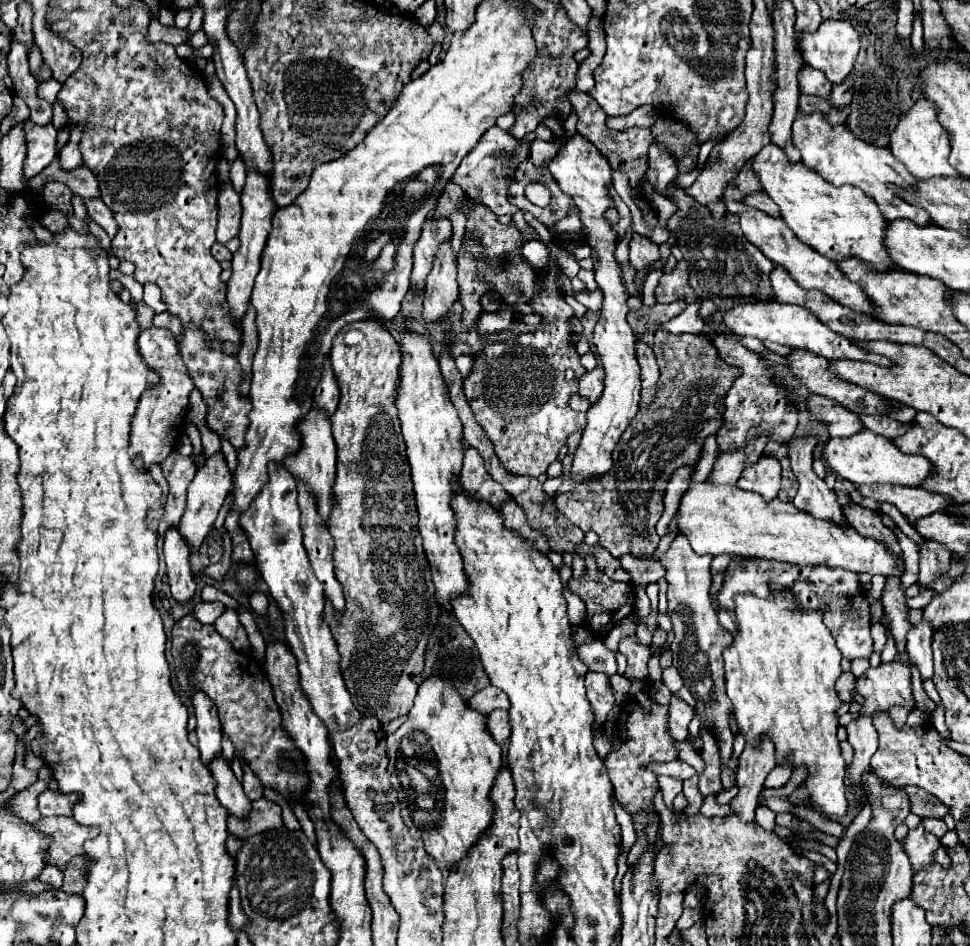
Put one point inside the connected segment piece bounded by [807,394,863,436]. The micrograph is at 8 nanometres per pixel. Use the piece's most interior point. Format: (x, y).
(839, 422)

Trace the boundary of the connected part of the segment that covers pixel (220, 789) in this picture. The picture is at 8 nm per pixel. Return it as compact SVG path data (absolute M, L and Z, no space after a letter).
M221 754L211 762L211 774L217 782L217 798L227 808L227 812L231 816L247 816L247 812L251 812L251 800Z

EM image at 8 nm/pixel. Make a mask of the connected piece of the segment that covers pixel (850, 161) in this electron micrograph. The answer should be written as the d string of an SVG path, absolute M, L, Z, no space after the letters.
M797 112L797 118L793 122L793 144L801 152L803 164L807 164L807 168L815 170L817 174L821 174L827 182L831 182L835 186L853 184L853 186L861 188L863 192L867 192L867 196L871 196L879 204L879 208L887 220L909 218L917 224L931 222L931 216L925 210L905 202L903 198L899 198L895 192L891 192L887 188L889 182L903 186L903 188L909 188L915 184L915 178L907 172L907 168L899 160L895 160L895 156L893 156L893 152L889 152L889 148L875 148L873 144L859 140L849 128L831 128L831 124L827 124L823 112L813 112L813 114Z

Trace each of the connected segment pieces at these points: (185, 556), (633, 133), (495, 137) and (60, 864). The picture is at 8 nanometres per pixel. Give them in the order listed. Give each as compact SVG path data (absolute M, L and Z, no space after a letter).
M167 528L165 532L165 562L171 594L177 602L189 602L195 594L195 582L189 566L189 544L183 540L177 528Z
M573 88L569 92L569 102L573 106L573 110L577 112L577 132L583 134L587 140L591 140L599 152L609 160L609 164L613 168L621 168L627 172L631 188L635 188L635 184L643 178L645 170L648 168L647 148L653 144L653 136L651 130L643 127L633 127L625 131L615 131L605 126L607 114L599 108L599 104L595 104L595 100L591 100L589 94L581 94L577 88Z
M499 126L489 128L481 136L479 144L463 158L463 162L455 170L453 182L457 182L471 200L477 200L489 206L497 216L503 216L503 214L513 216L515 206L509 204L507 200L507 188L515 182L515 168L511 168L511 160L515 158L515 150L519 144L523 142L515 140L515 136L511 136L507 130L501 130Z
M63 816L41 818L39 822L35 822L35 828L53 838L47 852L47 864L53 864L61 870L65 870L71 858L85 854L83 850L85 840L97 836L97 828L83 826L75 822L75 818L63 818Z

